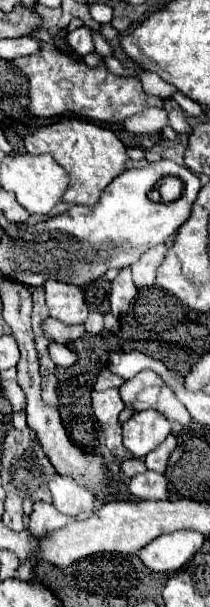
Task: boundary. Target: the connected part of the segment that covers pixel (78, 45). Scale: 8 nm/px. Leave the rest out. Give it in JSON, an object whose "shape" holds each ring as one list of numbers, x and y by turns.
{"shape":[[84,25,68,33,68,44,78,56,85,56,88,52,94,52,92,32]]}

